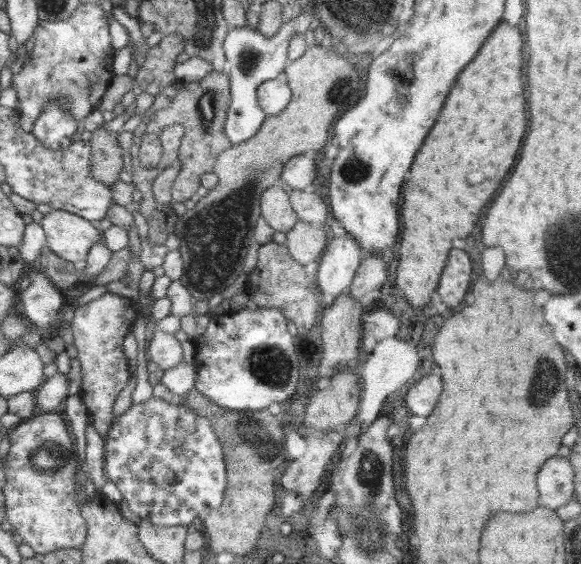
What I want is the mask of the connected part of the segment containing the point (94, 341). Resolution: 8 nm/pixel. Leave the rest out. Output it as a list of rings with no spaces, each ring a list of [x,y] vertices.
[[[104,293],[97,300],[82,306],[77,306],[75,318],[71,320],[74,343],[77,348],[77,360],[81,363],[81,389],[78,395],[83,399],[88,416],[95,430],[105,436],[112,423],[113,404],[117,395],[132,375],[129,373],[129,363],[123,353],[125,336],[133,328],[138,317],[138,303],[114,293]]]

